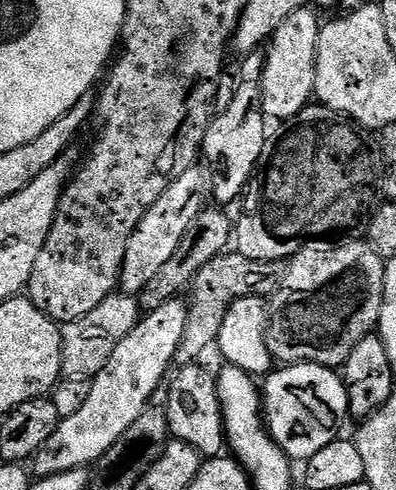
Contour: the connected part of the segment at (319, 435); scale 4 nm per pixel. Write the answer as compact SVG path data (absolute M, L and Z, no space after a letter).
M315 363L282 365L271 371L264 379L262 406L264 426L270 437L294 461L310 460L320 449L337 440L338 430L350 414L348 393L341 374Z

